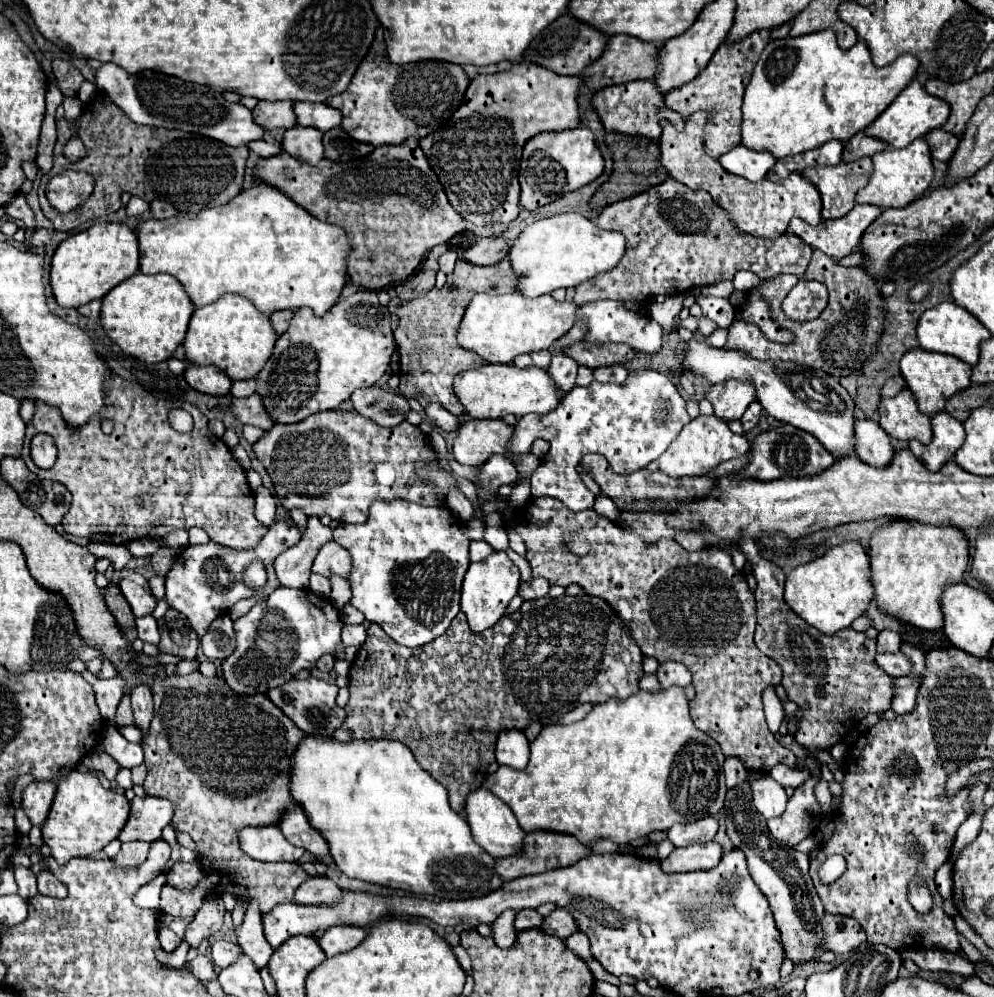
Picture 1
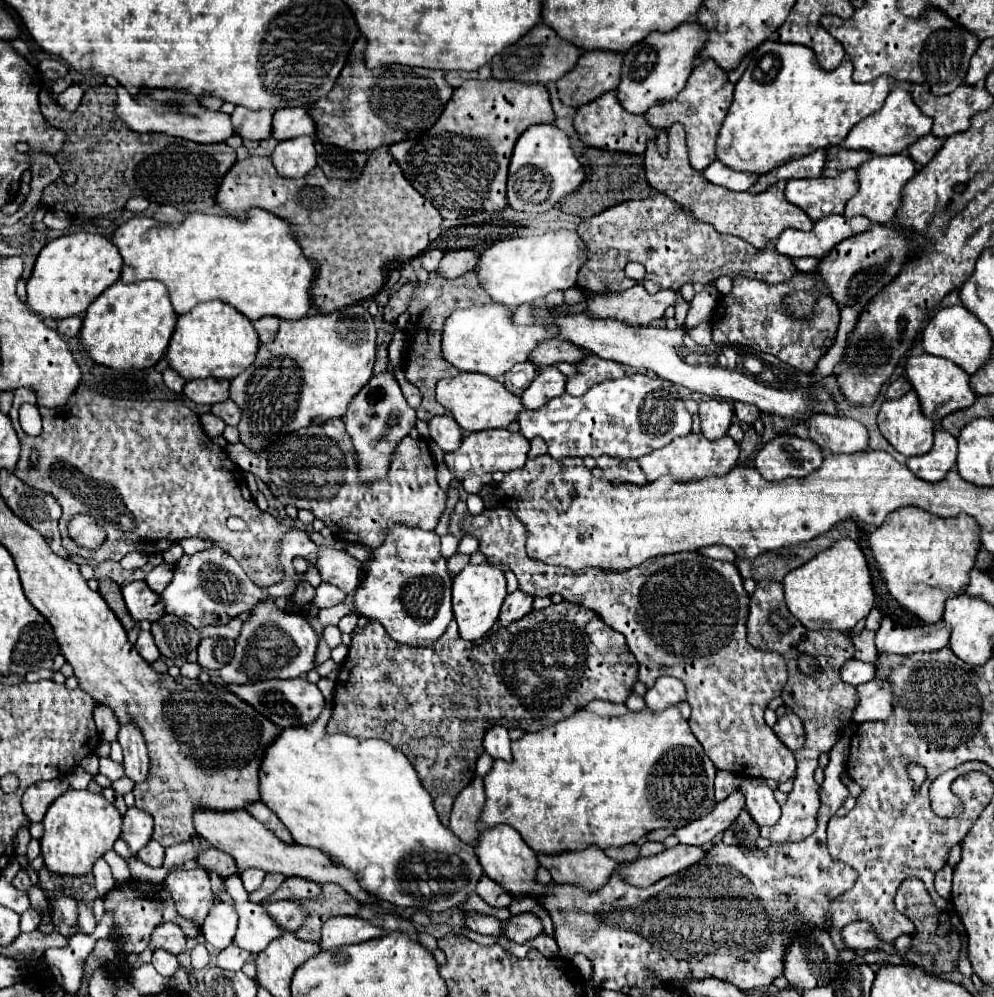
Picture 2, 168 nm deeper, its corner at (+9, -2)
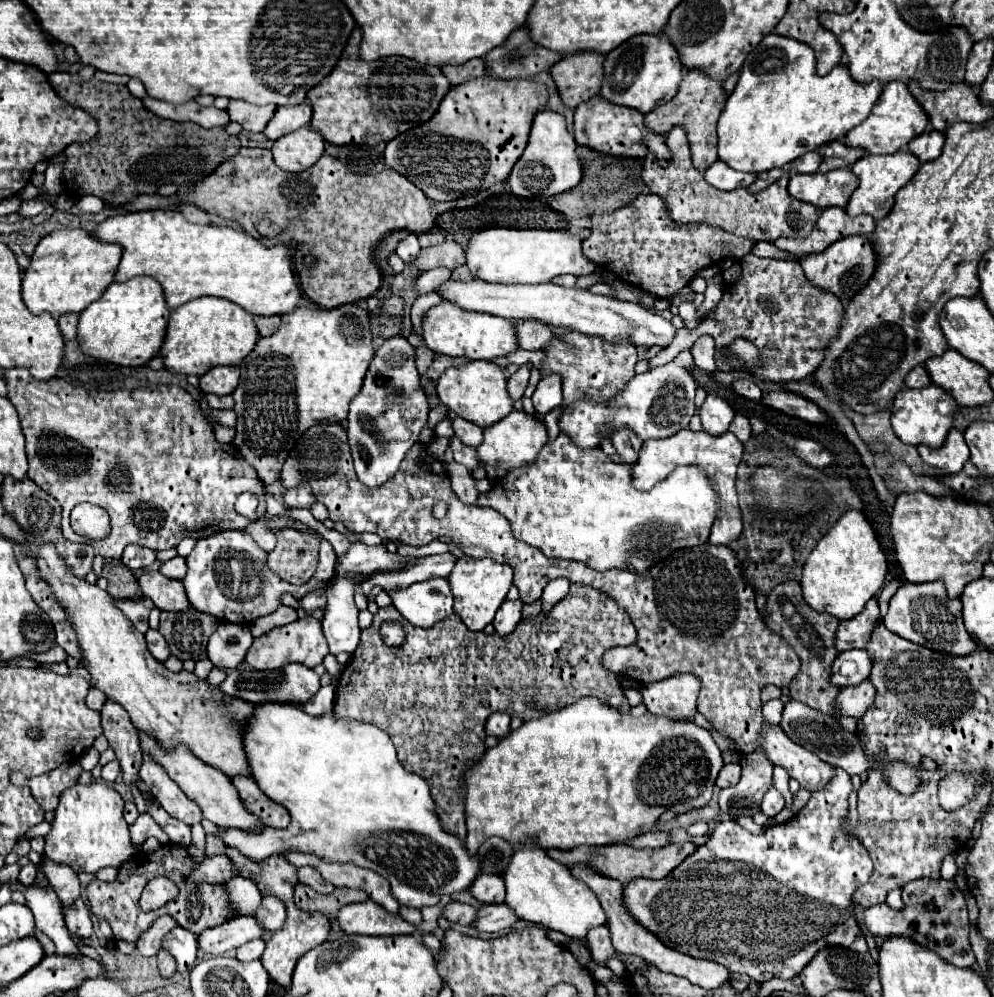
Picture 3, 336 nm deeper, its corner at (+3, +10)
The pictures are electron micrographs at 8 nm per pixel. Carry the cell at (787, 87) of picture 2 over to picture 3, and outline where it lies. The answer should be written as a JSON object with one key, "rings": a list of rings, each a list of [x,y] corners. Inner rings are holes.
{"rings":[[[768,34],[754,52],[748,54],[738,84],[730,94],[718,120],[718,158],[738,172],[768,172],[800,158],[802,154],[820,148],[826,142],[844,138],[870,114],[882,92],[880,82],[856,84],[846,66],[836,66],[830,74],[816,74],[816,58],[804,42]]]}

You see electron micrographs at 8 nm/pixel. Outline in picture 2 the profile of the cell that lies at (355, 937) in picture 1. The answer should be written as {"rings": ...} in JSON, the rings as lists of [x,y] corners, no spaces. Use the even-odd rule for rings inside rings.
{"rings":[[[336,916],[322,926],[320,948],[330,950],[346,944],[360,944],[360,942],[378,938],[382,934],[384,930],[378,926],[372,926],[368,920],[362,920],[356,916]]]}

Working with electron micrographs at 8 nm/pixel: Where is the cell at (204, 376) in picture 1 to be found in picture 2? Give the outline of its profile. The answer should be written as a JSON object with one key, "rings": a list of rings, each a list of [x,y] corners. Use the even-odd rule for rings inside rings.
{"rings":[[[204,378],[204,380],[192,380],[184,384],[184,394],[198,402],[198,404],[218,404],[228,400],[230,392],[230,382],[228,380],[218,380],[218,378]]]}

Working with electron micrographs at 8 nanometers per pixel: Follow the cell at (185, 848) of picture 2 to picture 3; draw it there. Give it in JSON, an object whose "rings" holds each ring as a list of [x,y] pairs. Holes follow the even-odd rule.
{"rings":[[[270,702],[254,708],[242,732],[242,744],[246,748],[250,776],[270,800],[280,802],[290,812],[292,820],[284,830],[260,834],[246,834],[232,828],[222,834],[212,822],[204,820],[206,834],[220,836],[226,846],[238,848],[256,862],[278,852],[302,852],[318,856],[324,862],[346,862],[370,868],[390,882],[392,894],[400,904],[414,908],[434,906],[442,894],[468,890],[478,876],[478,858],[466,852],[460,838],[442,830],[426,782],[402,768],[396,758],[396,748],[384,730],[358,720],[340,720],[334,714],[308,716],[296,706]]]}

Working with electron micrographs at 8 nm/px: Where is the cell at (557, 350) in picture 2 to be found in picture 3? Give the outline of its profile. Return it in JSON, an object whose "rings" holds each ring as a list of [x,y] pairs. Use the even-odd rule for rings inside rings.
{"rings":[[[526,320],[526,322],[514,322],[514,332],[516,332],[516,342],[524,350],[542,350],[550,338],[552,332],[546,324]]]}

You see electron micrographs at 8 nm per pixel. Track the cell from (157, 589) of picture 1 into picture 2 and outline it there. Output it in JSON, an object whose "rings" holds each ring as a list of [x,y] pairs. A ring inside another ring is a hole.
{"rings":[[[162,562],[162,564],[156,566],[152,572],[146,574],[146,584],[148,584],[150,590],[156,592],[156,594],[160,594],[160,592],[168,586],[170,580],[172,580],[172,566],[166,564],[166,562]]]}

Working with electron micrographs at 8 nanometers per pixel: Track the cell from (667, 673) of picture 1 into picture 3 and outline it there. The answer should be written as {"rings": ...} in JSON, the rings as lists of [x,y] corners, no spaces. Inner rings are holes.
{"rings":[[[678,674],[674,678],[646,684],[642,686],[642,698],[644,706],[648,708],[650,714],[654,716],[666,716],[670,720],[694,720],[696,714],[696,696],[698,696],[700,682],[692,674]]]}

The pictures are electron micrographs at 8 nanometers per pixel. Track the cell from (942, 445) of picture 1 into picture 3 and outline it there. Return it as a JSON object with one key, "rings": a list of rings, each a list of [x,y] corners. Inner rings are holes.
{"rings":[[[956,428],[950,430],[942,448],[932,450],[928,446],[918,446],[918,452],[926,464],[942,468],[948,474],[958,474],[962,470],[962,466],[966,464],[966,460],[970,458],[970,450],[964,442],[964,436]]]}

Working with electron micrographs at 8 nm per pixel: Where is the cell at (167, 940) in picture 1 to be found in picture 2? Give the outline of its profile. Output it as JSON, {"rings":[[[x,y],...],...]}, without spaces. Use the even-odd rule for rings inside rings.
{"rings":[[[162,948],[154,950],[154,954],[152,954],[152,964],[154,964],[154,968],[156,968],[162,976],[172,976],[172,974],[178,970],[178,960],[176,960],[176,956],[170,954],[168,950],[162,950]]]}

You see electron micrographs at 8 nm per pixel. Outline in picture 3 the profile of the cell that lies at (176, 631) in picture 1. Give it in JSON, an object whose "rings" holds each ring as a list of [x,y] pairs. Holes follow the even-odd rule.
{"rings":[[[188,608],[184,612],[162,612],[158,630],[166,638],[172,656],[178,660],[202,660],[206,658],[208,638],[216,628],[216,618]]]}

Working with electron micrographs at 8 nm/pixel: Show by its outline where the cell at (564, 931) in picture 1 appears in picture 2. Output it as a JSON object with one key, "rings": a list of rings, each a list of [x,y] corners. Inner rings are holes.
{"rings":[[[530,912],[512,916],[508,922],[504,922],[504,936],[518,944],[526,944],[526,942],[534,940],[536,936],[540,936],[542,932],[544,932],[542,920]]]}

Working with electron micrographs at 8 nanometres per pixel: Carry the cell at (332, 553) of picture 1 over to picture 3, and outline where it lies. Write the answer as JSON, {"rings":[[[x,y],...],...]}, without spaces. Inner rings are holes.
{"rings":[[[356,542],[350,546],[348,554],[338,556],[338,574],[356,572],[356,574],[376,574],[386,570],[400,570],[406,564],[404,558],[386,550],[386,546],[366,546]]]}

